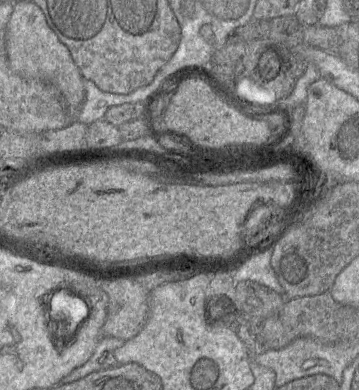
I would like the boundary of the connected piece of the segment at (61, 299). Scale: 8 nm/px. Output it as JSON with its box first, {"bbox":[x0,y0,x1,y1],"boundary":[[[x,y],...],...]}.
{"bbox":[52,289,89,334],"boundary":[[[57,289],[52,296],[56,296],[56,315],[54,316],[60,324],[75,324],[76,334],[81,323],[89,315],[89,306],[78,295],[68,289]]]}

